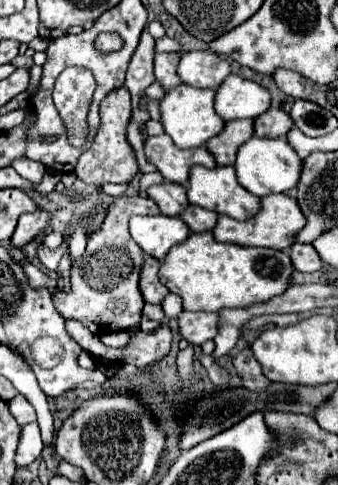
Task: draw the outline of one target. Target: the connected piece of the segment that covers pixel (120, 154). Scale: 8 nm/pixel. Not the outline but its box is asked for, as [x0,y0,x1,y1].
[74,86,138,186]

